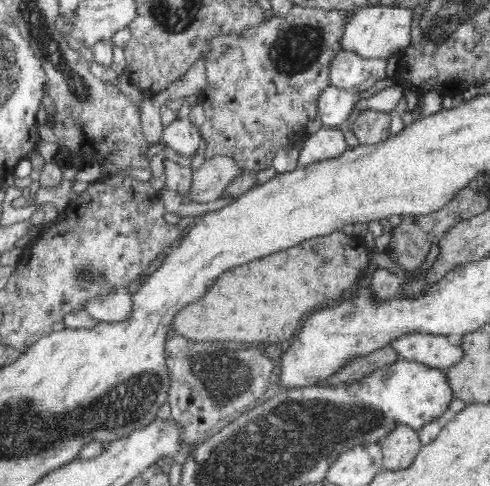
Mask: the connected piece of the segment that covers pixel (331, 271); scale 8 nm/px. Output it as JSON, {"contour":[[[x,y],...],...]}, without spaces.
{"contour":[[[338,229],[323,236],[306,238],[298,242],[295,246],[286,248],[278,253],[250,260],[250,263],[232,267],[230,271],[222,273],[214,283],[210,283],[207,290],[198,299],[186,303],[186,305],[174,315],[174,319],[171,321],[172,327],[174,327],[174,333],[180,334],[188,339],[194,339],[195,342],[201,342],[202,340],[218,340],[219,342],[238,342],[241,345],[244,342],[247,344],[258,344],[260,341],[264,341],[264,339],[268,339],[268,341],[288,341],[288,339],[294,335],[294,331],[298,331],[298,327],[300,327],[300,323],[302,323],[302,319],[304,319],[306,313],[314,311],[314,308],[322,307],[330,300],[340,298],[341,295],[359,279],[359,274],[367,269],[368,263],[369,256],[366,247],[364,247],[364,245],[356,245],[356,239],[352,239],[351,233],[348,230]]]}

